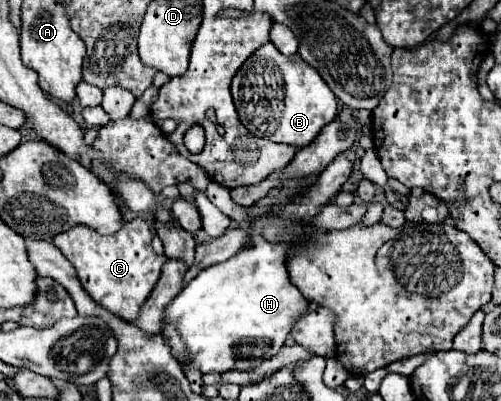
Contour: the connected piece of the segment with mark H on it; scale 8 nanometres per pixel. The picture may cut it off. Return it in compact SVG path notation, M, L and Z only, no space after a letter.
M252 230L256 244L248 252L208 266L166 304L164 322L172 322L188 350L184 368L194 368L202 374L252 370L280 352L294 320L306 314L308 306L308 300L288 280L284 268L292 234L282 238L282 242L272 244Z

